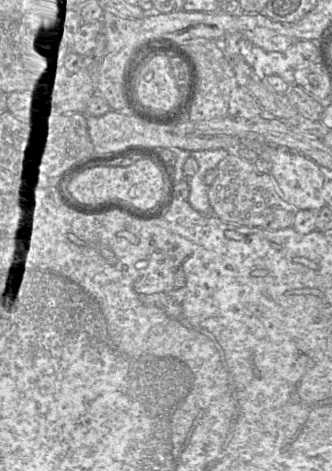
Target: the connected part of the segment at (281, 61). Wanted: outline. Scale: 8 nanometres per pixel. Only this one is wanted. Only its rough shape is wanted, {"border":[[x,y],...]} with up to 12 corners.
{"border":[[242,40],[241,57],[258,75],[278,75],[296,85],[284,53]]}

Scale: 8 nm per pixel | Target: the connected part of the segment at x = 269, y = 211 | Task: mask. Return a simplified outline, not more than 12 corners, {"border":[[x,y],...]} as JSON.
{"border":[[229,154],[204,182],[212,214],[279,230],[298,211],[271,173]]}

